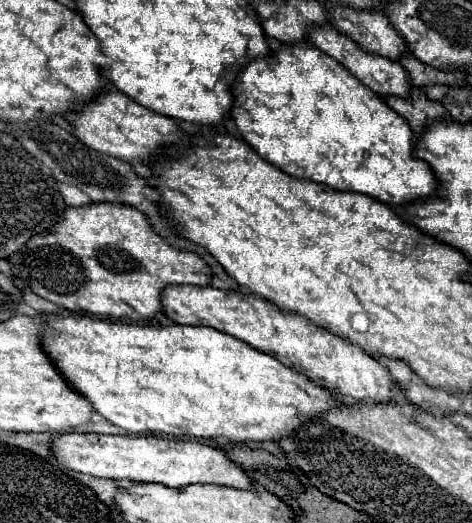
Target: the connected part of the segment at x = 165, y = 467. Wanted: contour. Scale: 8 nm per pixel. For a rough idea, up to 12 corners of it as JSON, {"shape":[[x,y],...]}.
{"shape":[[61,434],[67,468],[169,488],[255,482],[223,450],[155,436]]}

